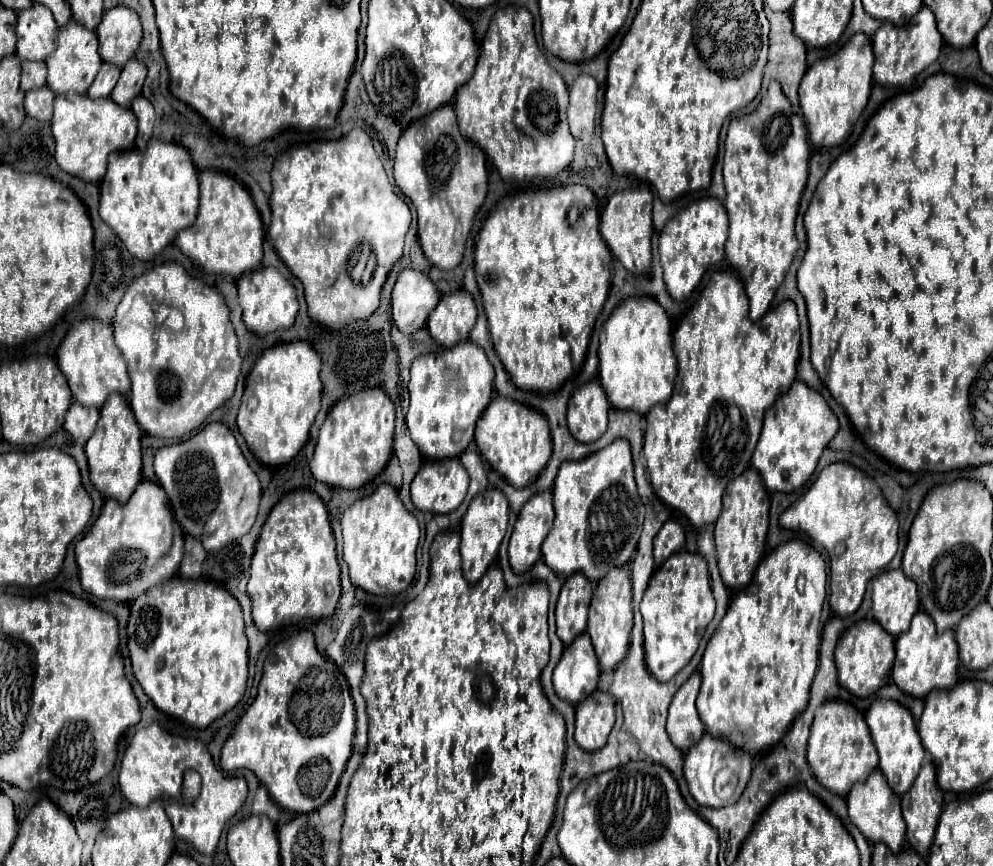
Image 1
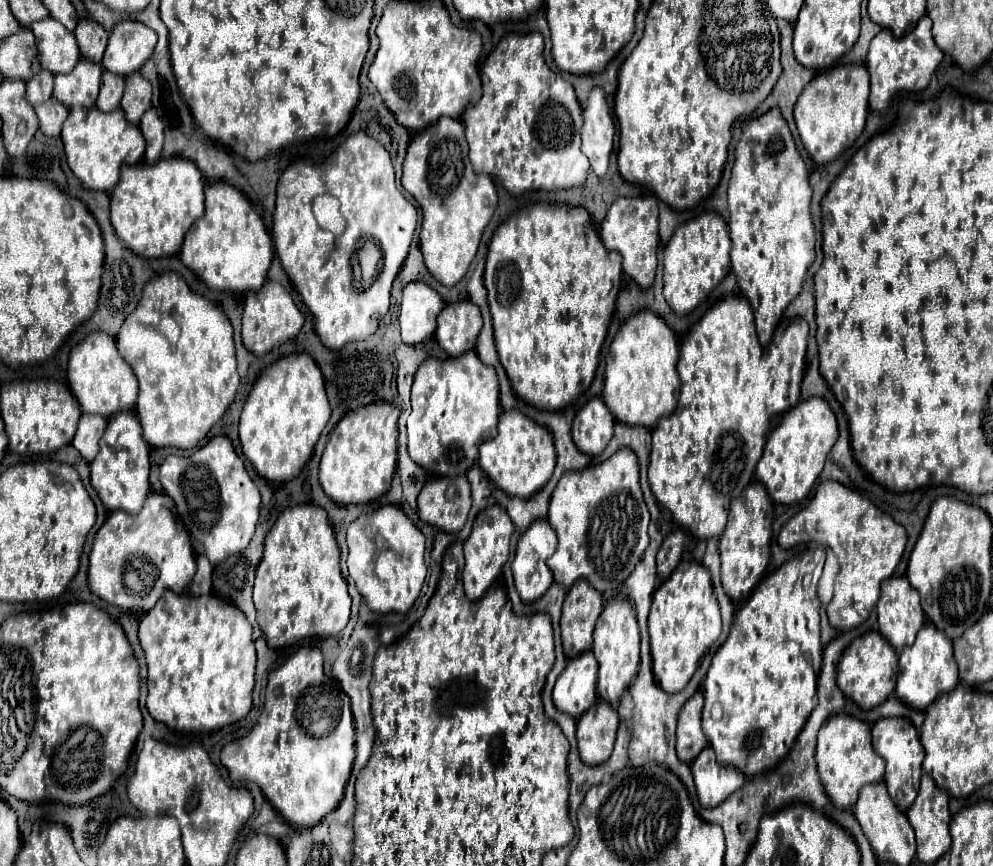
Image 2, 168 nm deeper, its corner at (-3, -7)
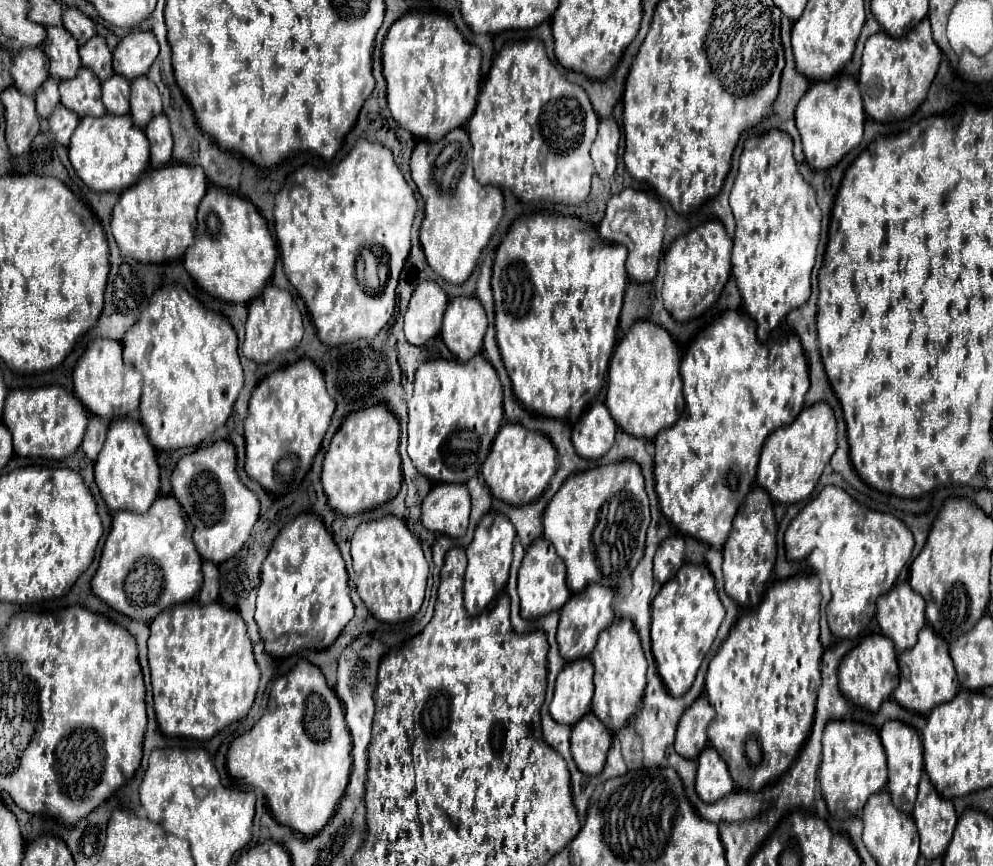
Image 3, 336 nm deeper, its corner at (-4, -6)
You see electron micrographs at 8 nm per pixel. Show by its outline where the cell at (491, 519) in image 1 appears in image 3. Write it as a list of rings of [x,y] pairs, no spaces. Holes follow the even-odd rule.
[[[487,512],[477,530],[475,538],[467,548],[467,572],[464,575],[464,606],[469,616],[481,614],[481,610],[493,600],[493,596],[505,588],[509,578],[509,568],[513,560],[513,540],[515,540],[515,528],[513,524],[499,512]]]

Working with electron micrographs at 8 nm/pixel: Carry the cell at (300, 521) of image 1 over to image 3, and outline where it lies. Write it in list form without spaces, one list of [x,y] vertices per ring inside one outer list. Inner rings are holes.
[[[299,514],[275,538],[263,568],[257,596],[255,622],[265,652],[287,658],[303,648],[329,648],[353,618],[347,570],[339,546],[315,514]]]

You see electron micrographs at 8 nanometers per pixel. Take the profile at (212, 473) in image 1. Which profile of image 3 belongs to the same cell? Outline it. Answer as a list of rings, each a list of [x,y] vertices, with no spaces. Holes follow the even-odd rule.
[[[217,440],[207,448],[183,456],[173,474],[173,496],[183,504],[191,524],[193,542],[199,554],[211,562],[225,562],[233,558],[249,538],[253,524],[259,518],[259,500],[235,472],[235,448],[225,440]]]

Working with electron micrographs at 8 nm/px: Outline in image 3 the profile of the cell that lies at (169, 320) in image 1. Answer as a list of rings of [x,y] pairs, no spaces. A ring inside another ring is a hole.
[[[169,284],[153,294],[149,306],[141,312],[139,320],[127,330],[123,338],[123,358],[125,362],[131,362],[143,376],[141,422],[157,450],[199,446],[229,420],[233,404],[243,388],[243,368],[237,346],[239,338],[227,318],[205,308],[183,286]]]

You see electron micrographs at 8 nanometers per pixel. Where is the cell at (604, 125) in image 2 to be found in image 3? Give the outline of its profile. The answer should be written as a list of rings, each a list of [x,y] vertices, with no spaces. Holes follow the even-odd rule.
[[[601,120],[599,134],[591,146],[591,160],[595,164],[595,172],[601,178],[611,178],[617,168],[617,150],[619,150],[621,132],[615,120]]]

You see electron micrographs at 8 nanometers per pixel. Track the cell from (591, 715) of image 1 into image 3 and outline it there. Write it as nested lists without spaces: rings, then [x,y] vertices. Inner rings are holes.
[[[593,712],[585,714],[571,732],[571,752],[583,774],[599,774],[603,770],[613,734],[597,720]]]

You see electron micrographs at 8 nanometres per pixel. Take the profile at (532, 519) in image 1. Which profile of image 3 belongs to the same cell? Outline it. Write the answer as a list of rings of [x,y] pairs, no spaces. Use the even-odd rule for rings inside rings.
[[[537,538],[529,548],[523,558],[523,564],[519,568],[519,578],[517,578],[517,590],[521,598],[521,616],[525,620],[535,620],[539,616],[547,616],[555,610],[561,610],[565,602],[569,600],[571,592],[565,584],[565,566],[561,558],[557,556],[555,548],[551,542]]]

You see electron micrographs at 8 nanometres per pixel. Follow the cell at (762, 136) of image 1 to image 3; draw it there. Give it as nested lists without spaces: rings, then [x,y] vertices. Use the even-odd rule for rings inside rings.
[[[771,130],[761,136],[751,136],[741,152],[739,174],[731,190],[731,209],[736,222],[731,255],[731,273],[743,298],[743,310],[757,322],[757,336],[761,342],[769,332],[795,308],[805,304],[811,296],[811,268],[815,264],[815,250],[821,230],[821,208],[815,200],[815,190],[803,180],[793,158],[793,142],[781,130]]]

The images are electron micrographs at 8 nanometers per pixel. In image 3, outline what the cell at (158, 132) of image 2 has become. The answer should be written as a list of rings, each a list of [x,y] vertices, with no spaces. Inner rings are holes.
[[[159,114],[149,122],[145,128],[145,134],[151,142],[151,166],[167,166],[171,164],[171,150],[173,150],[173,138],[169,130],[169,120],[165,114]]]

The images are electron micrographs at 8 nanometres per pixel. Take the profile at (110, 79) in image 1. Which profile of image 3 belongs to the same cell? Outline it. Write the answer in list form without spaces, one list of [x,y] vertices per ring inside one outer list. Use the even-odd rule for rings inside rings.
[[[115,74],[113,78],[105,80],[103,84],[103,102],[109,114],[129,114],[129,94],[131,84],[127,78]]]

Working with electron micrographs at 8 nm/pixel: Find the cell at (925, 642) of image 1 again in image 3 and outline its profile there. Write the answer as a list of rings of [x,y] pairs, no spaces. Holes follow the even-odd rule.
[[[925,626],[921,630],[915,648],[899,654],[899,670],[901,670],[899,686],[893,690],[893,698],[905,710],[913,710],[917,714],[929,714],[929,710],[933,710],[943,702],[949,702],[959,690],[953,660],[949,658],[947,642],[939,634],[935,634],[931,626]]]

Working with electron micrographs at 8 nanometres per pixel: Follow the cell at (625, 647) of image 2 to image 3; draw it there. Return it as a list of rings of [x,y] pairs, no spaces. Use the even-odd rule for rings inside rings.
[[[621,618],[613,622],[607,630],[603,630],[589,660],[595,666],[595,694],[591,710],[607,726],[607,730],[615,734],[623,726],[627,726],[629,720],[637,714],[647,686],[647,660],[641,650],[639,634],[633,628],[631,620]]]

